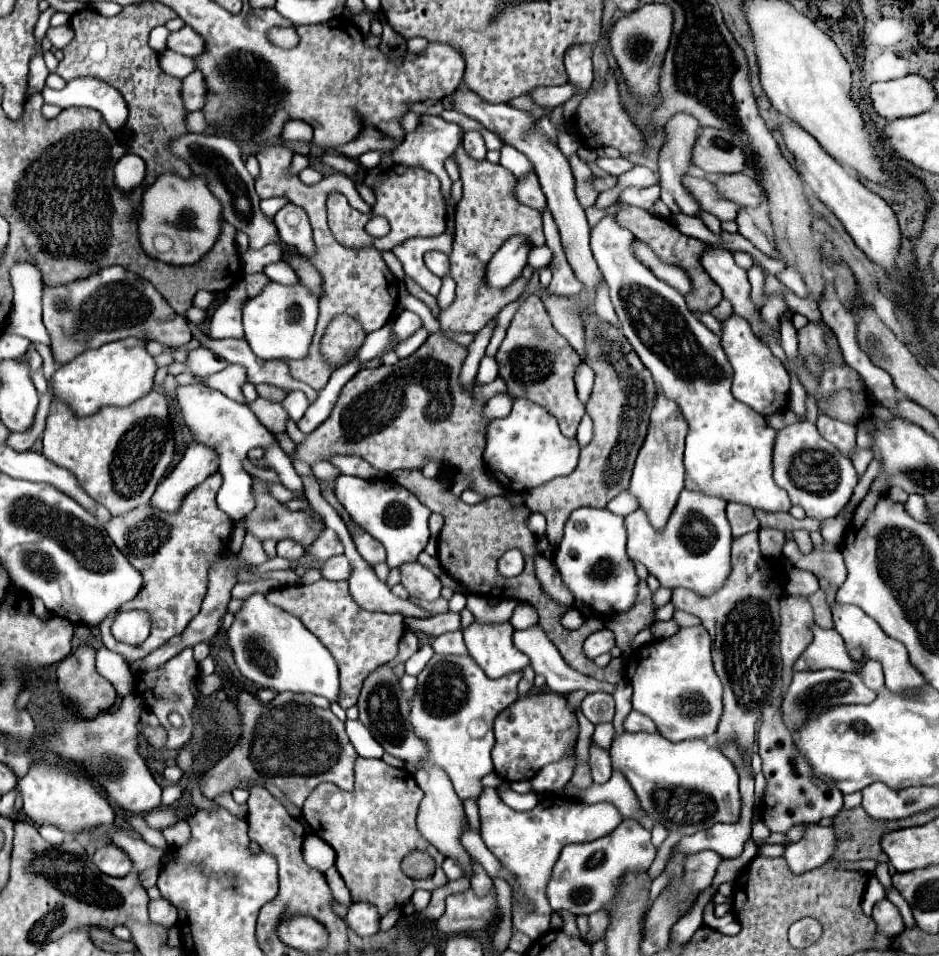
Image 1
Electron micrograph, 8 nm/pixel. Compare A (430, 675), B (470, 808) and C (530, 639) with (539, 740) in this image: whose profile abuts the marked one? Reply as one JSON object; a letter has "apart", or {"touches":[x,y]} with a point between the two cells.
{"A":{"touches":[494,734]},"B":"apart","C":{"touches":[556,692]}}

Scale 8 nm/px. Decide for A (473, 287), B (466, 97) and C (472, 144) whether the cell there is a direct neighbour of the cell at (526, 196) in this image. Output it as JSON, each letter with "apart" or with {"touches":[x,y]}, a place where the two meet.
{"A":{"touches":[521,201]},"B":{"touches":[541,188]},"C":"apart"}

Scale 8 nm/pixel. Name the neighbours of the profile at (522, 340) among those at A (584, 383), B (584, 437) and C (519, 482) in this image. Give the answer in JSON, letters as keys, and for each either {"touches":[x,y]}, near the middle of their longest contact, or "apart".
{"A":{"touches":[574,384]},"B":{"touches":[578,425]},"C":{"touches":[549,412]}}

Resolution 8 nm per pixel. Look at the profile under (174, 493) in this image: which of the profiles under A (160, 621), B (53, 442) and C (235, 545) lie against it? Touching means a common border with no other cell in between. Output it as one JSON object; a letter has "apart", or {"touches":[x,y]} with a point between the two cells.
{"A":{"touches":[183,497]},"B":{"touches":[156,488]},"C":"apart"}

